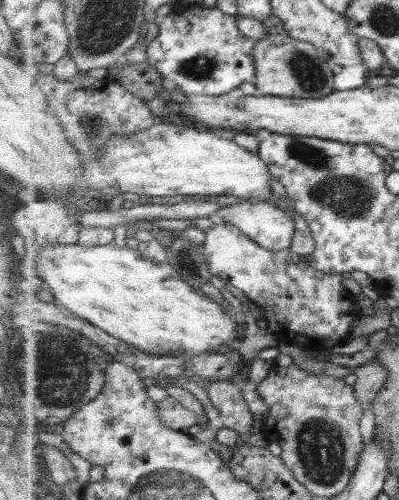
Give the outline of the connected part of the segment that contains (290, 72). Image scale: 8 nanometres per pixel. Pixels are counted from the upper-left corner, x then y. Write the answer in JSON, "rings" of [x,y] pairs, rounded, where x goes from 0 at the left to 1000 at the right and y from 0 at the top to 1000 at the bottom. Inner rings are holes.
{"rings":[[[677,32],[659,44],[667,52],[669,68],[649,78],[647,88],[639,90],[639,104],[634,106],[642,146],[647,146],[637,170],[647,188],[662,192],[787,198],[827,192],[832,184],[842,182],[837,180],[842,178],[840,140],[830,136],[832,126],[810,120],[799,100],[784,86],[727,74],[717,48],[699,34]]]}

